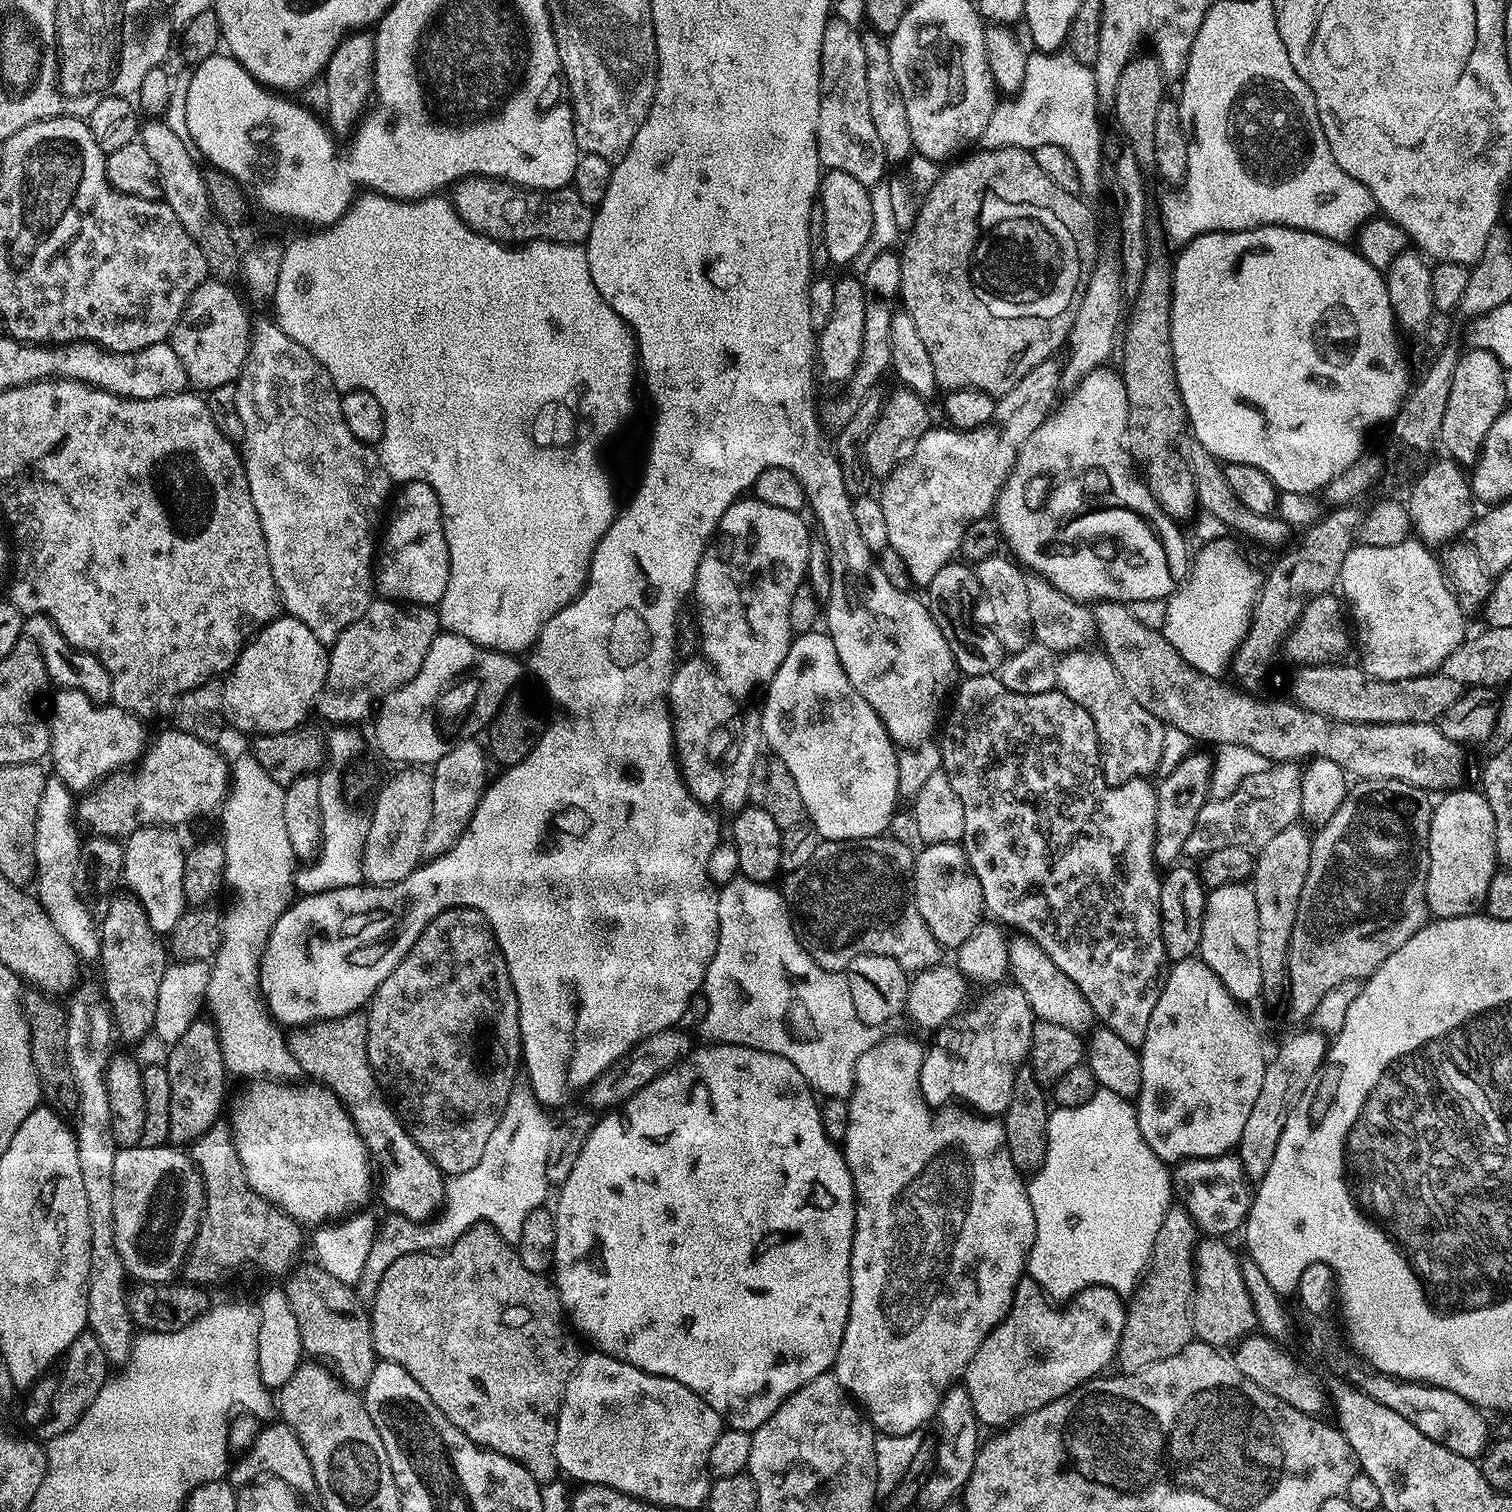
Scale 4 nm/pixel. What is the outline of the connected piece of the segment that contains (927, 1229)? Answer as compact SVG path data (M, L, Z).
M908 1036L877 1039L871 1048L860 1055L856 1063L856 1084L852 1088L852 1095L847 1099L850 1130L846 1130L842 1145L856 1195L856 1225L850 1254L850 1314L846 1322L846 1334L842 1334L842 1346L838 1350L834 1375L845 1392L866 1413L871 1427L886 1436L910 1434L923 1429L923 1424L939 1413L945 1392L963 1377L978 1346L982 1346L984 1339L1006 1318L1012 1305L1014 1290L1026 1274L1028 1255L1034 1246L1036 1233L1028 1185L1010 1158L1003 1123L999 1119L977 1114L960 1106L944 1106L933 1111L920 1092L920 1067L925 1055L925 1049L920 1049L919 1042Z

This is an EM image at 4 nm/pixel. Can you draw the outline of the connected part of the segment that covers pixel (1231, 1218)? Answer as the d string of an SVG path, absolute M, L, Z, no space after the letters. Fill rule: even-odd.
M1225 1154L1181 1160L1171 1169L1171 1173L1173 1197L1178 1201L1179 1207L1188 1212L1190 1219L1205 1237L1228 1238L1231 1237L1231 1232L1239 1233L1243 1229L1248 1219L1248 1210L1252 1206L1252 1196L1250 1181L1242 1170L1239 1155Z

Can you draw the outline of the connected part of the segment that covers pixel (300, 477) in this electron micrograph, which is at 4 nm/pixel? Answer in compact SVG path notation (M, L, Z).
M271 319L255 321L252 341L248 347L248 357L235 385L238 414L242 417L244 427L242 441L244 473L250 486L250 498L254 498L254 510L258 510L258 518L262 522L262 534L266 538L270 570L274 574L276 589L280 592L283 611L294 619L301 620L312 631L314 638L330 646L340 637L340 632L346 630L346 626L350 626L355 620L362 618L362 614L366 614L366 610L374 599L374 557L378 552L376 523L380 520L380 511L383 510L384 503L387 500L389 503L390 500L388 471L380 465L379 451L373 445L363 444L361 440L354 438L354 434L350 434L350 426L346 426L346 418L342 418L341 393L337 392L328 371L305 348L298 346L298 342L289 338Z

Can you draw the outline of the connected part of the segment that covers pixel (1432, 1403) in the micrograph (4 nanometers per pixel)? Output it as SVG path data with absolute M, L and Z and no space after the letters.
M1377 1375L1376 1385L1370 1388L1372 1397L1382 1406L1390 1406L1390 1410L1402 1414L1406 1422L1418 1426L1426 1438L1444 1444L1454 1454L1462 1454L1462 1458L1476 1460L1483 1457L1489 1447L1488 1424L1484 1421L1485 1413L1466 1398L1454 1394L1445 1388L1433 1388L1423 1382L1401 1382L1395 1378Z

